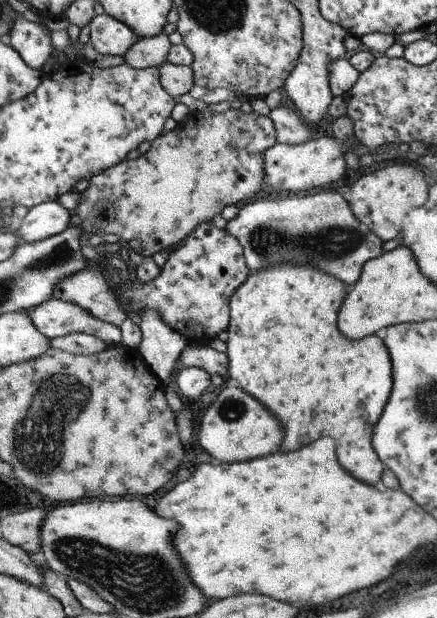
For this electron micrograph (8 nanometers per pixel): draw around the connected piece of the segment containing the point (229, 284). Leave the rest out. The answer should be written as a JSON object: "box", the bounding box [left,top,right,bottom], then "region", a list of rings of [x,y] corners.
{"box":[52,222,250,346],"region":[[[210,222],[197,225],[196,229],[191,231],[189,236],[186,236],[186,239],[183,239],[178,246],[170,250],[168,260],[160,268],[159,274],[154,279],[150,279],[149,282],[141,282],[137,276],[132,281],[130,273],[124,271],[121,278],[125,282],[121,286],[118,284],[118,288],[112,289],[108,286],[102,269],[102,265],[106,265],[103,254],[99,250],[89,251],[87,249],[87,251],[90,265],[56,282],[52,297],[77,303],[80,307],[93,313],[94,317],[114,324],[116,327],[120,327],[122,321],[128,317],[128,313],[137,313],[142,317],[145,310],[151,310],[159,315],[166,326],[171,327],[172,330],[184,337],[190,346],[204,346],[214,340],[220,331],[227,331],[230,298],[244,283],[250,272],[250,268],[244,259],[242,244],[234,236],[231,236],[226,229],[212,227]]]}

